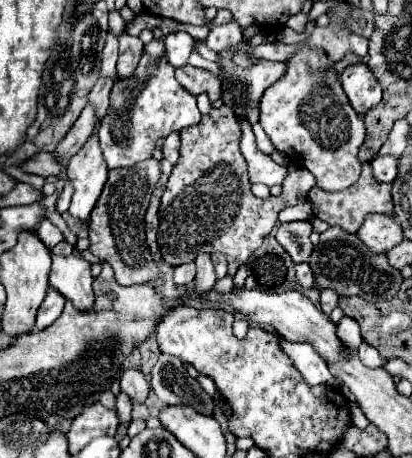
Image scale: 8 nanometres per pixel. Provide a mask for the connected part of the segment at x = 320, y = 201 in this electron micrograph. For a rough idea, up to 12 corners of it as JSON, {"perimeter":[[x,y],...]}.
{"perimeter":[[369,164],[341,192],[309,190],[313,214],[355,232],[367,214],[393,214],[391,186]]}

